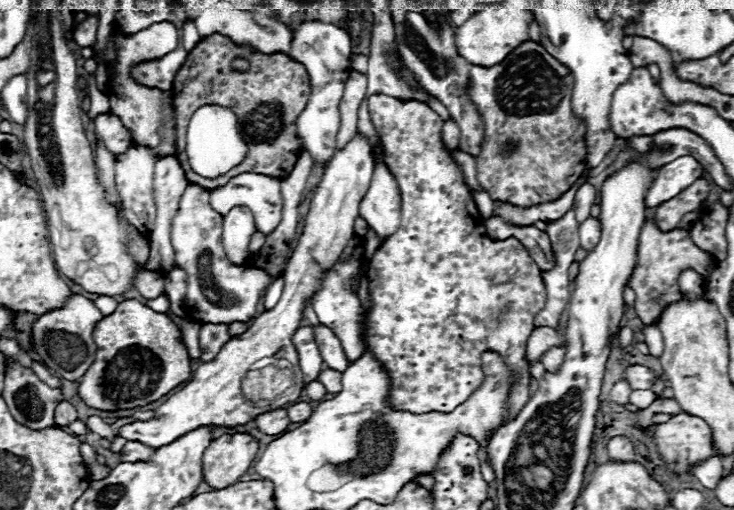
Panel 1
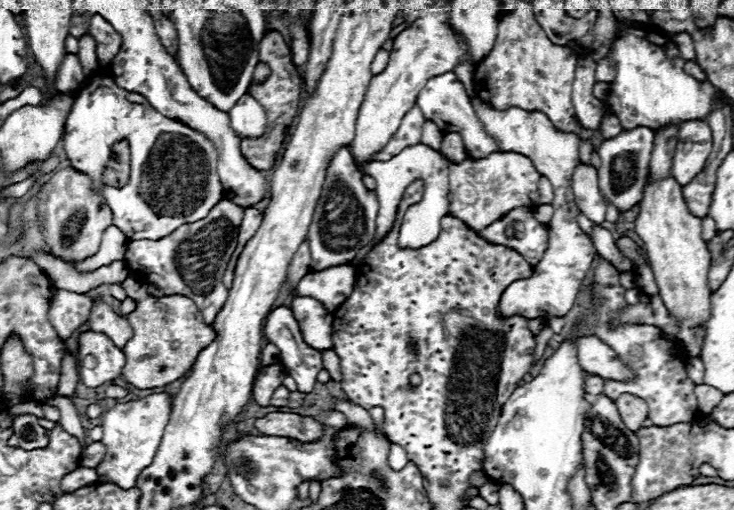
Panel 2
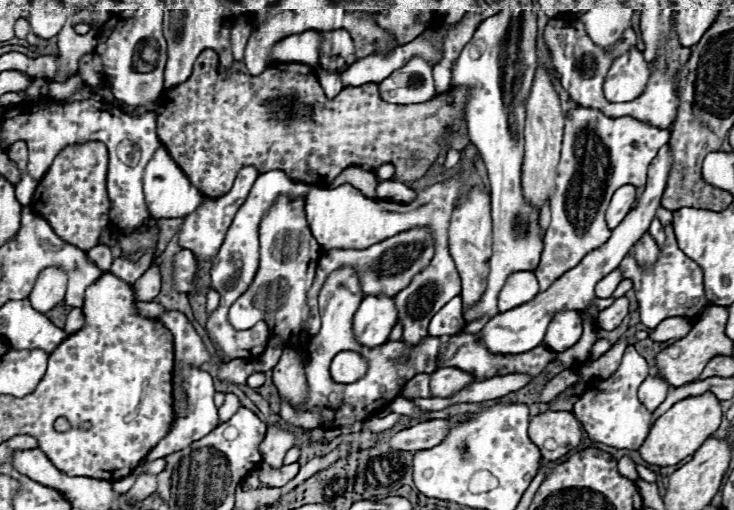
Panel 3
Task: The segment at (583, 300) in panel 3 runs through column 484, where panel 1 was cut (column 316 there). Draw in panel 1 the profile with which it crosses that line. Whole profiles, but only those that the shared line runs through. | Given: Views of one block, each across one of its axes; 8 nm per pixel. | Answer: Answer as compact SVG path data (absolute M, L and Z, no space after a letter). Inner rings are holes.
M324 324L314 326L314 342L318 344L320 356L322 356L322 360L324 360L324 364L328 368L344 372L350 366L350 362L346 360L344 350L342 350L342 344L340 344L338 336L330 328L326 328Z

